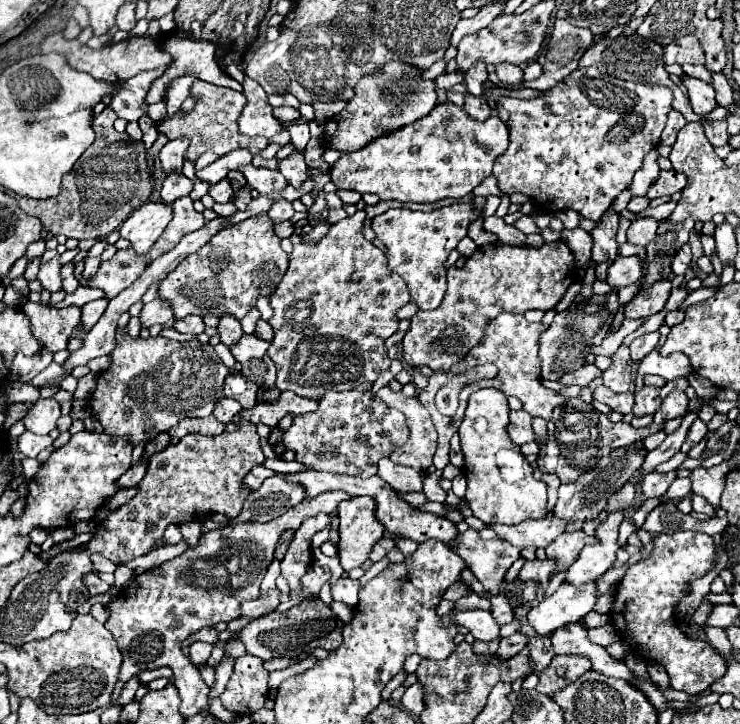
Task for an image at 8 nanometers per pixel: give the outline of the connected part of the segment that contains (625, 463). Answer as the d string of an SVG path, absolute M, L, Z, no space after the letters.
M627 446L625 448L617 448L613 450L609 456L601 458L601 462L585 472L583 476L579 476L575 482L571 484L561 484L559 488L559 500L553 508L553 516L561 518L561 520L567 520L567 522L589 522L589 520L595 520L607 506L607 500L609 496L613 496L613 492L619 492L623 488L623 484L631 478L631 474L641 468L643 464L643 458L635 446Z

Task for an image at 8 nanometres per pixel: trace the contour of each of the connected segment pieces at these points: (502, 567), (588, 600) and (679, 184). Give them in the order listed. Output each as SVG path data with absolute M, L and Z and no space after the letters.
M477 530L459 534L459 544L453 548L467 562L477 580L493 596L499 594L501 582L509 566L519 558L521 548L511 546L503 540L481 540Z
M595 582L581 588L561 584L553 596L541 600L529 610L527 624L531 624L539 636L549 636L559 626L579 622L587 612L593 610L595 600Z
M675 170L661 172L659 178L649 186L647 196L649 196L651 200L653 200L653 198L659 198L659 196L671 196L671 194L675 194L675 192L681 192L685 186L687 186L685 174L675 172Z

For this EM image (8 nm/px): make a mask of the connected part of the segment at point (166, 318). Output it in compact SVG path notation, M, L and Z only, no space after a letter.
M155 298L153 302L143 306L143 310L139 314L139 320L141 320L141 328L151 328L155 324L165 326L165 324L169 324L173 320L173 310L169 308L167 302Z

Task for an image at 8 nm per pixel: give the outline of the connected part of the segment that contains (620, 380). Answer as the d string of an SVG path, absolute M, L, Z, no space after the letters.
M619 346L619 350L613 356L611 368L605 370L601 378L603 386L607 386L613 392L627 392L631 388L631 358L627 346Z

